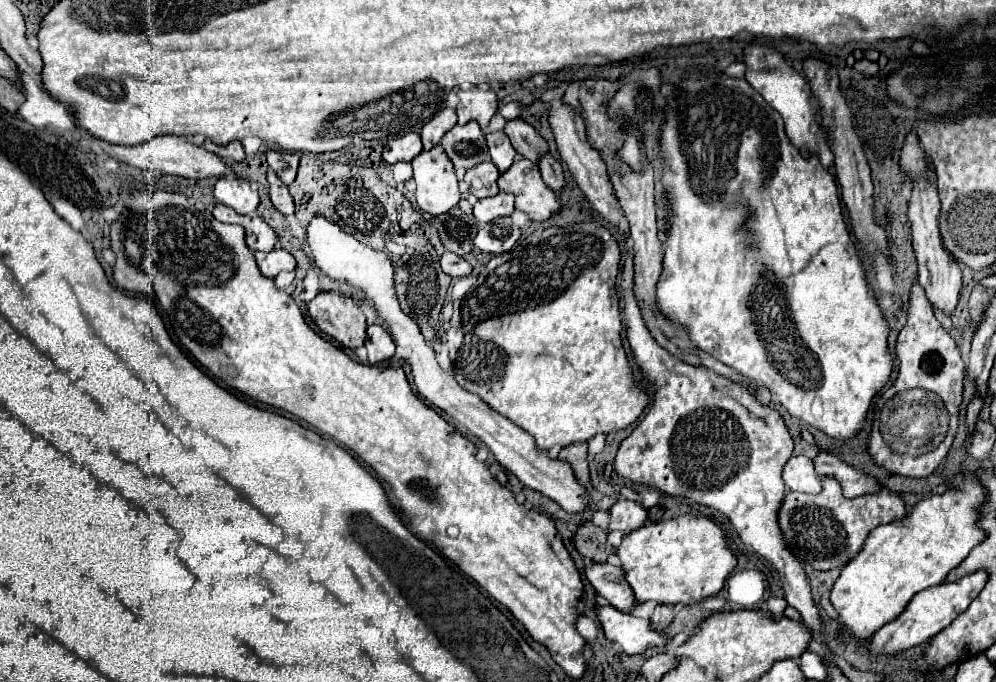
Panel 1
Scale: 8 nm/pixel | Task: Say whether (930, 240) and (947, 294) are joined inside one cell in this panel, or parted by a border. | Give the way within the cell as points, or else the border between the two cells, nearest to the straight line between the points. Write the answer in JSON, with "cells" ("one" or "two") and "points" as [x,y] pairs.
{"cells":"one","points":[[946,280]]}

